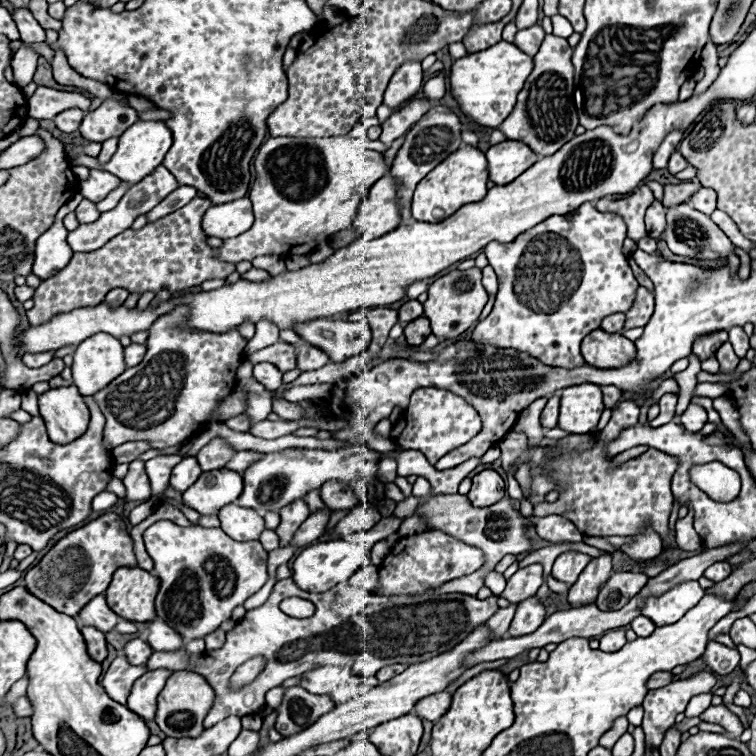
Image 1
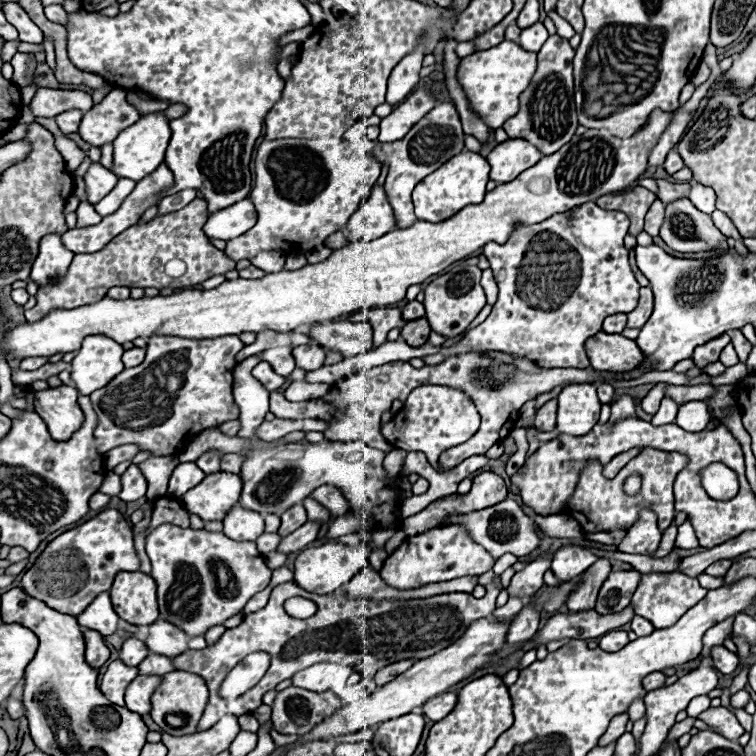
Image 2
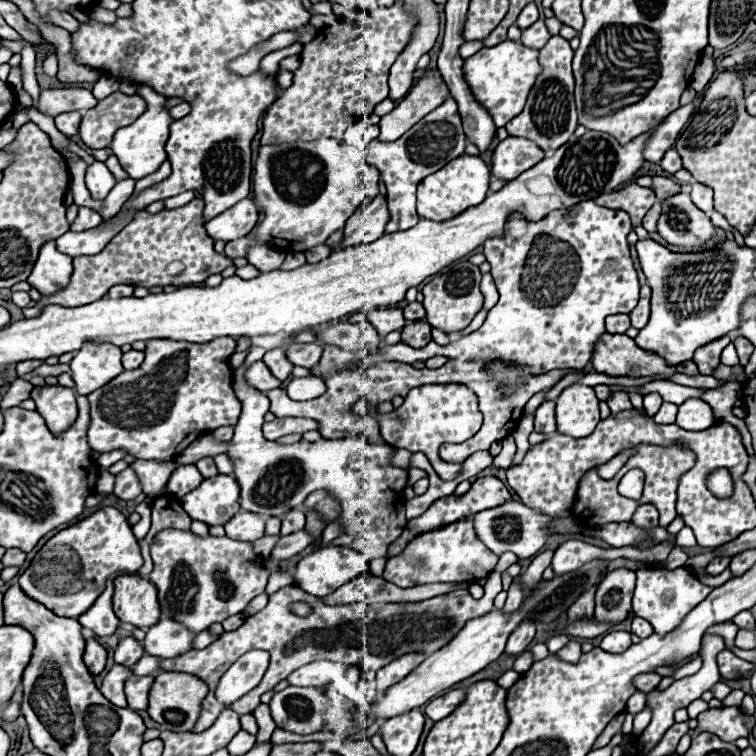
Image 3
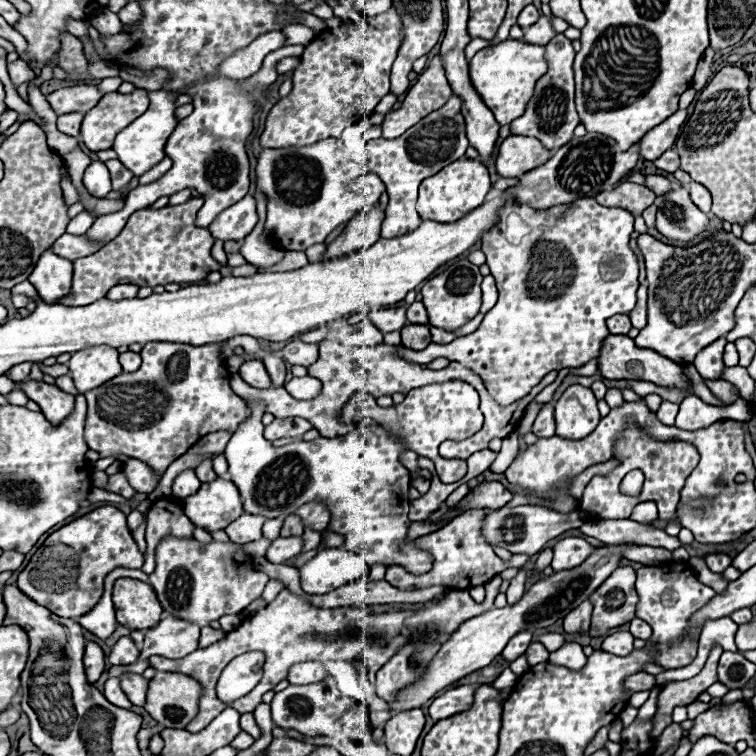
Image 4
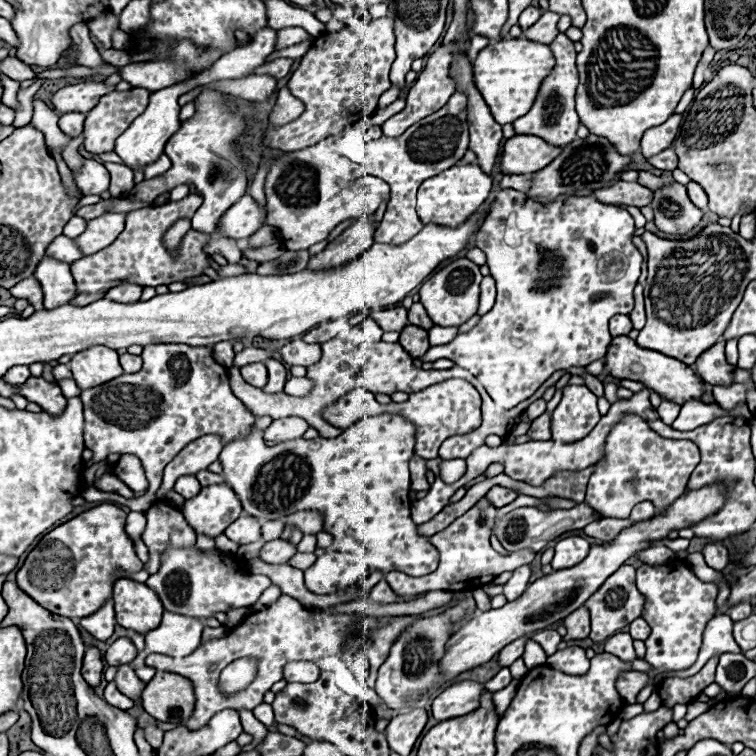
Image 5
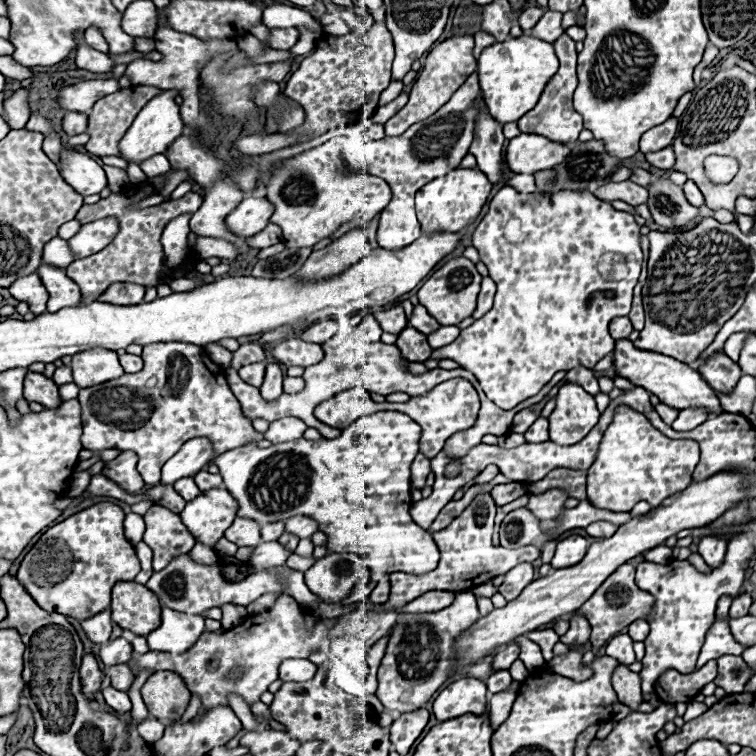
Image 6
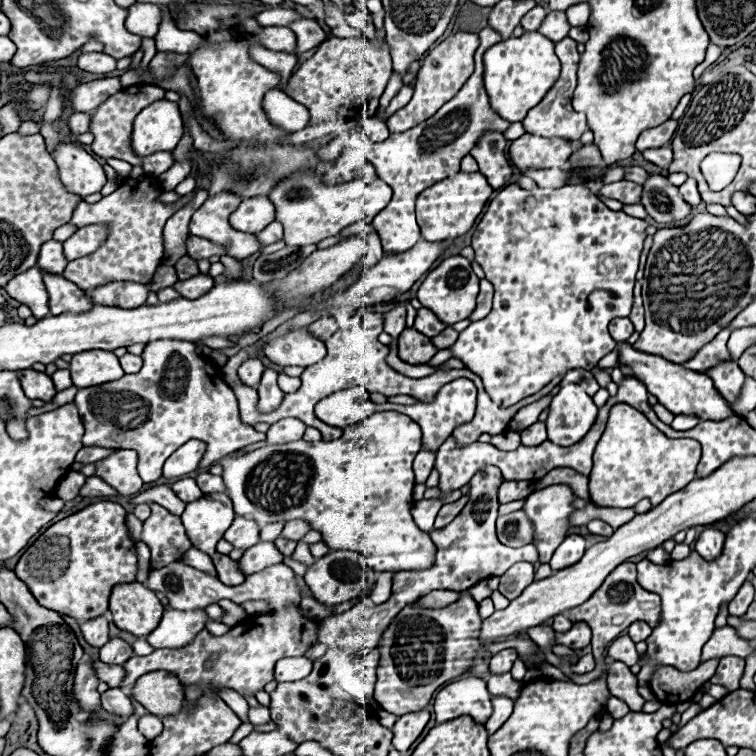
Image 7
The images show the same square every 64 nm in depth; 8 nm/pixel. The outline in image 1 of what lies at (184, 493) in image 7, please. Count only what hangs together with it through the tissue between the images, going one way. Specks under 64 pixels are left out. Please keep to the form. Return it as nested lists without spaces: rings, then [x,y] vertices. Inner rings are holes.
[[[184,458],[180,464],[176,464],[176,468],[172,470],[172,478],[170,478],[170,486],[176,492],[184,492],[186,488],[190,488],[198,478],[200,478],[200,466],[196,462],[196,458]]]

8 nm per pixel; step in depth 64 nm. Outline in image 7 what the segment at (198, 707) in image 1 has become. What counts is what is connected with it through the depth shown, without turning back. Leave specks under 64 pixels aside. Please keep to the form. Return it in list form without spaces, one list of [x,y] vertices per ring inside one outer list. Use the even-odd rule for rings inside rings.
[[[156,670],[140,676],[134,682],[132,700],[140,702],[150,714],[168,716],[180,712],[184,688],[174,674],[166,670]]]

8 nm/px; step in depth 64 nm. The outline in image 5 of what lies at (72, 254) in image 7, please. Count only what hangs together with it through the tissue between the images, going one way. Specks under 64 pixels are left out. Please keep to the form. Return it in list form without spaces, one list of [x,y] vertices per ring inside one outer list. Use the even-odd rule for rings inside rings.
[[[106,214],[100,218],[94,218],[86,224],[86,230],[76,236],[76,244],[80,244],[82,254],[92,254],[98,252],[102,248],[106,248],[108,244],[112,244],[112,240],[116,240],[116,236],[122,232],[124,228],[124,216],[126,214]]]

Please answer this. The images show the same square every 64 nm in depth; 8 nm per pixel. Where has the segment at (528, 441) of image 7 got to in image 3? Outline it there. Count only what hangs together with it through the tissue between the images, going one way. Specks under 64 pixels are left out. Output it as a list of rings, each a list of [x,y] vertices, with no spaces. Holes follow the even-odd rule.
[[[544,402],[536,410],[536,420],[534,420],[534,432],[540,434],[552,434],[556,432],[556,420],[554,420],[554,402]]]

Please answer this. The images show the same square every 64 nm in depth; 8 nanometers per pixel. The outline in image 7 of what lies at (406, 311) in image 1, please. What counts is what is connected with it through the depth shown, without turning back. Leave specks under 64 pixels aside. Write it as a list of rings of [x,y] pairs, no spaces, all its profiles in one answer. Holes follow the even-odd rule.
[[[420,308],[420,310],[418,310],[418,316],[416,316],[416,320],[414,320],[414,328],[416,328],[418,332],[424,332],[426,336],[434,338],[434,336],[438,336],[442,330],[446,330],[448,324],[440,322],[440,320],[436,318],[436,314],[430,312],[428,308]]]

